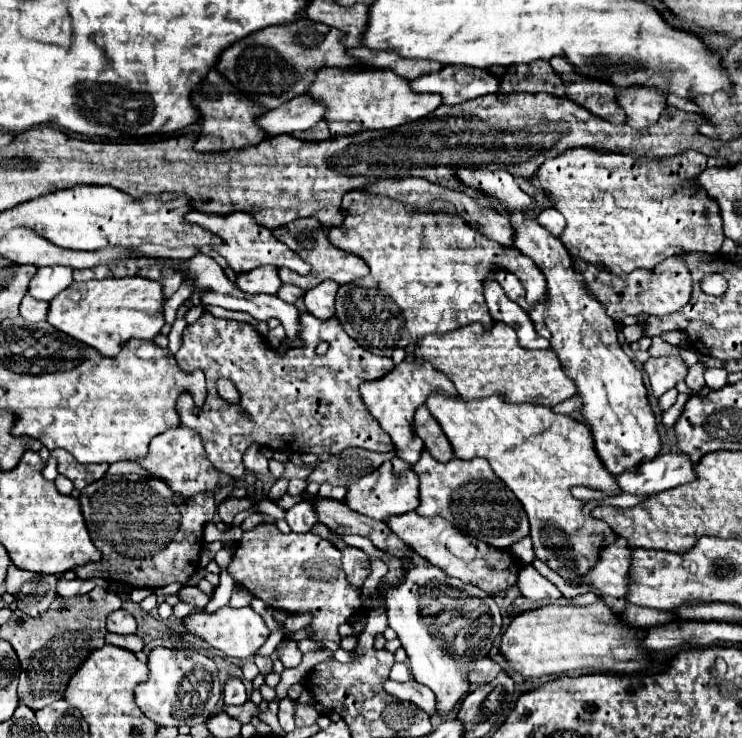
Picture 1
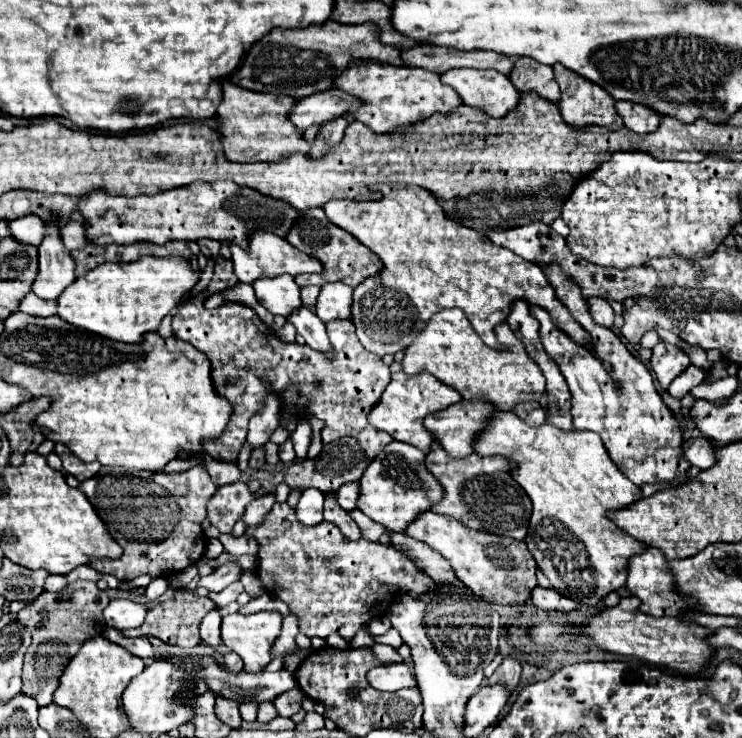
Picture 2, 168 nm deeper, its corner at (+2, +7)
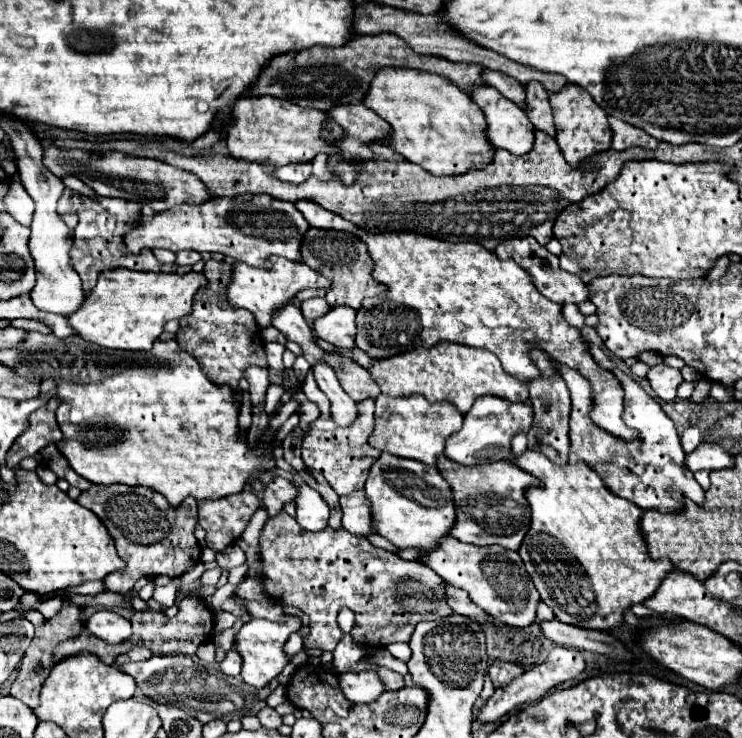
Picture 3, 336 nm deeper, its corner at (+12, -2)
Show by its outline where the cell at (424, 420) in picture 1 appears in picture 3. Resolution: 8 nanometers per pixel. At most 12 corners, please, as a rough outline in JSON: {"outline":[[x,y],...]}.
{"outline":[[478,397],[444,455],[460,465],[506,459],[532,407]]}

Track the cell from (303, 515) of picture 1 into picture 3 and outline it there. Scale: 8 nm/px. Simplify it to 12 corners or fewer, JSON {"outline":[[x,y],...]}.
{"outline":[[296,477],[296,521],[306,531],[326,527],[330,507]]}

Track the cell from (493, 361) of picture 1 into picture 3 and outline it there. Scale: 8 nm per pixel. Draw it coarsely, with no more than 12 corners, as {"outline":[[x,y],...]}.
{"outline":[[456,343],[404,351],[372,377],[382,393],[450,401],[528,401],[496,355]]}

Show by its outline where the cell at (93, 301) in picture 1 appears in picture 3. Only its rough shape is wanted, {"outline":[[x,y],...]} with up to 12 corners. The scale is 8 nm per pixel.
{"outline":[[102,271],[68,325],[148,351],[192,311],[202,273]]}

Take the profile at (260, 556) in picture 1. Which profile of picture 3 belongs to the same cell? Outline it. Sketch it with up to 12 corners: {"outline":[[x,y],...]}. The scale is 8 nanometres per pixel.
{"outline":[[286,511],[260,535],[262,585],[308,615],[306,649],[408,641],[452,613],[420,561]]}

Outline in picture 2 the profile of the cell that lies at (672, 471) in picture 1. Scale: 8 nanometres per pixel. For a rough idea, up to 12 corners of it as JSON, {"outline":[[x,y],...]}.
{"outline":[[704,436],[684,442],[692,466],[708,470],[716,464],[716,448]]}

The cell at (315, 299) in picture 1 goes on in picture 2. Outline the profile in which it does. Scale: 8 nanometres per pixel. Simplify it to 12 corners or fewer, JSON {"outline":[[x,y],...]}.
{"outline":[[324,284],[316,314],[322,322],[350,320],[352,288]]}

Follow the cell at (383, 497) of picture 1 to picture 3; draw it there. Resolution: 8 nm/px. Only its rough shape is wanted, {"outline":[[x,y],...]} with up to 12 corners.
{"outline":[[386,451],[364,493],[372,529],[432,549],[456,517],[434,467]]}

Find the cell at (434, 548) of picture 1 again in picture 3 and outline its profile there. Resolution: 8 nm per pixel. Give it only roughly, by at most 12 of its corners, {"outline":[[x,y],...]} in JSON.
{"outline":[[450,535],[420,561],[496,623],[526,627],[540,599],[516,551]]}

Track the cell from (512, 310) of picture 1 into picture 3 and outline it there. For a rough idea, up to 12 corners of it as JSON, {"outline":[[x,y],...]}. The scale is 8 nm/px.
{"outline":[[538,347],[530,359],[528,447],[568,461],[570,393]]}

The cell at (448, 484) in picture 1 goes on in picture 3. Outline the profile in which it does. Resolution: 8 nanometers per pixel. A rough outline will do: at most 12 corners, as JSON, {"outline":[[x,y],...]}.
{"outline":[[440,455],[456,521],[450,535],[518,549],[530,523],[508,461],[464,467]]}

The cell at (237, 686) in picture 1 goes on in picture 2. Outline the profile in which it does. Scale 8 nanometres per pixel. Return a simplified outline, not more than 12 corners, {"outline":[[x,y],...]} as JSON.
{"outline":[[234,652],[224,654],[224,668],[242,670],[242,658]]}

